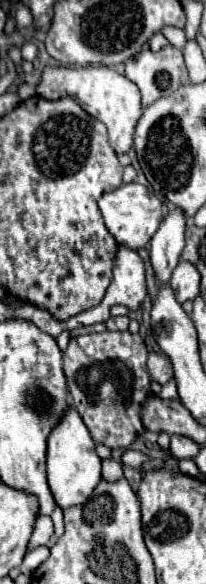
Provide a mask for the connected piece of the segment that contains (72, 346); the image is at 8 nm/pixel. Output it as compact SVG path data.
M111 330L71 338L67 350L63 352L63 372L67 378L67 388L73 398L73 406L81 414L93 440L97 444L105 444L111 450L129 448L135 442L135 438L145 430L141 424L141 406L147 400L151 384L151 376L147 372L147 348L143 338L139 334L133 336L131 332L111 332Z

